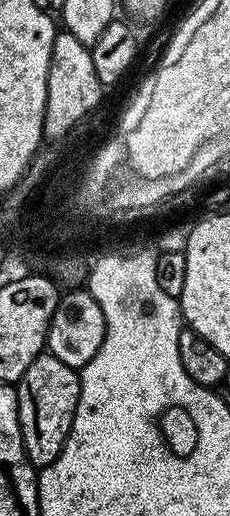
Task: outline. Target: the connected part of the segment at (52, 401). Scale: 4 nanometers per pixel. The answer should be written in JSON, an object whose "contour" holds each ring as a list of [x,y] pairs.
{"contour":[[[42,354],[27,366],[27,370],[16,381],[17,417],[21,423],[21,437],[25,443],[25,453],[34,469],[51,466],[59,458],[61,447],[71,430],[75,418],[75,406],[79,402],[81,378],[78,369],[67,366],[59,358]]]}

